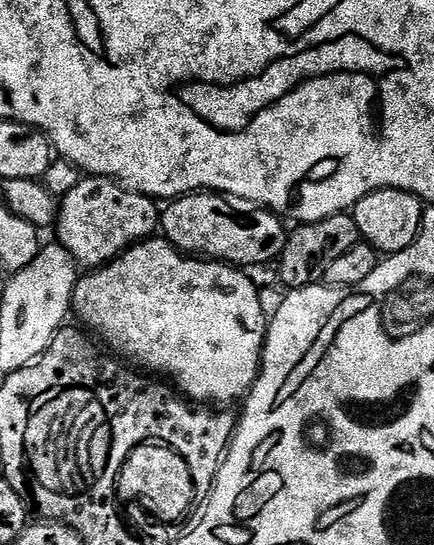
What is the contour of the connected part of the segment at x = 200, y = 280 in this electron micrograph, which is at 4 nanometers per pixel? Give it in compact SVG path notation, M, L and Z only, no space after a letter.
M149 239L133 245L130 249L125 249L116 260L110 261L107 265L89 273L92 273L89 277L81 276L79 280L77 280L76 289L72 292L72 309L74 310L75 316L77 313L77 315L85 321L83 324L87 326L93 334L101 333L101 335L104 336L105 342L103 341L103 344L107 346L109 350L117 349L117 351L112 351L119 354L121 358L129 357L130 360L137 361L140 365L145 365L145 367L140 366L145 370L153 369L153 371L148 371L159 375L161 378L167 379L169 382L176 381L172 382L175 388L179 390L187 400L193 403L215 403L217 406L224 407L227 406L224 405L227 401L232 401L235 397L240 396L240 398L243 398L245 394L251 390L252 384L256 382L262 364L264 339L269 318L266 316L266 313L264 317L264 305L260 302L260 293L256 290L255 283L244 274L247 272L226 265L223 261L210 261L185 255L181 253L179 249L175 249L169 241Z

